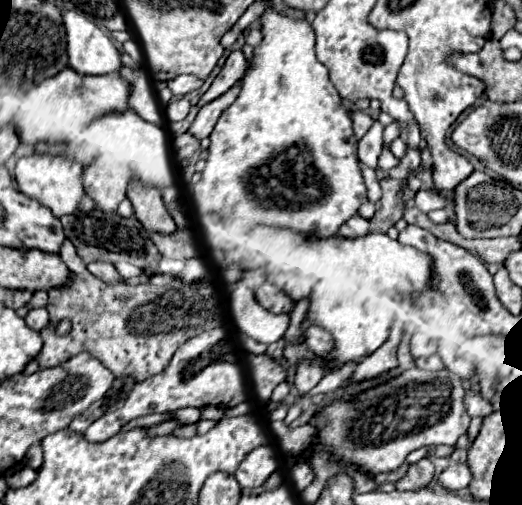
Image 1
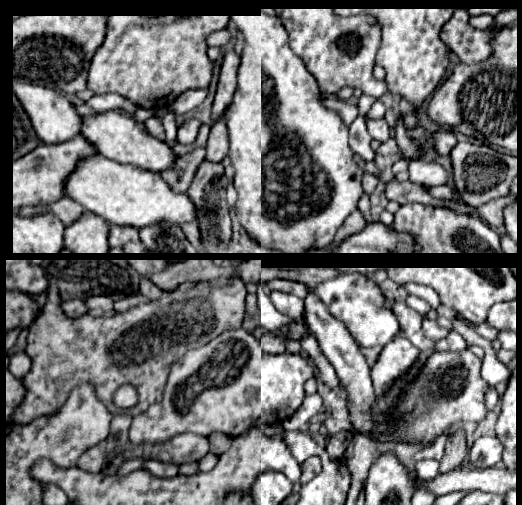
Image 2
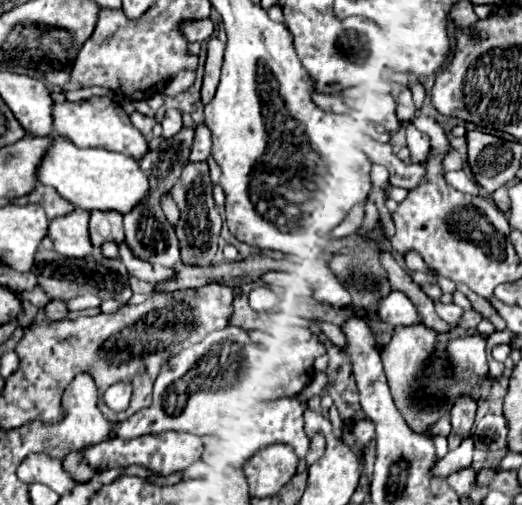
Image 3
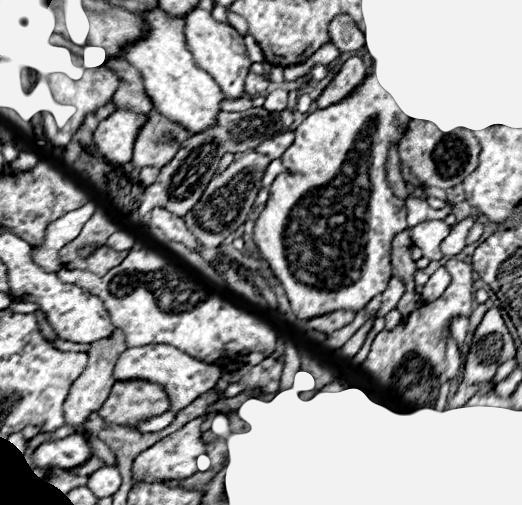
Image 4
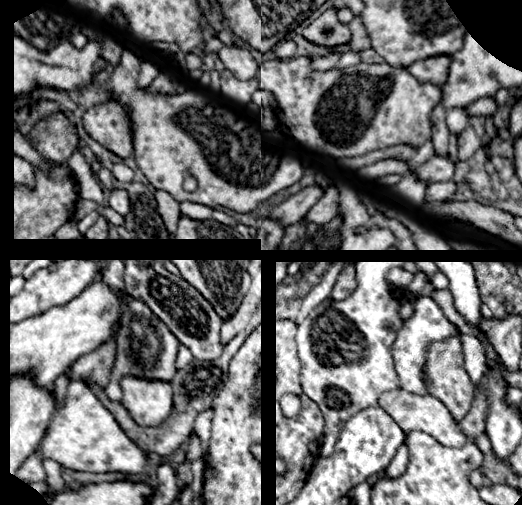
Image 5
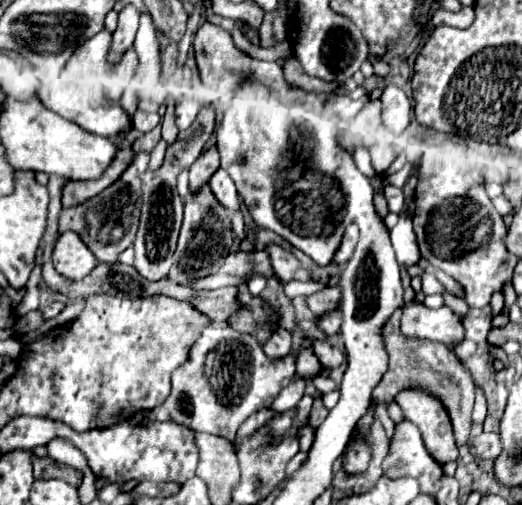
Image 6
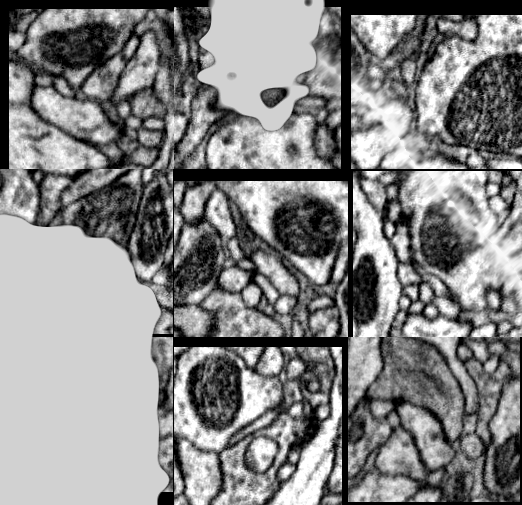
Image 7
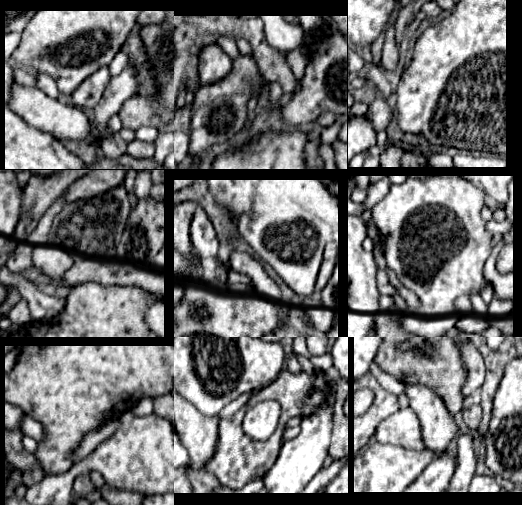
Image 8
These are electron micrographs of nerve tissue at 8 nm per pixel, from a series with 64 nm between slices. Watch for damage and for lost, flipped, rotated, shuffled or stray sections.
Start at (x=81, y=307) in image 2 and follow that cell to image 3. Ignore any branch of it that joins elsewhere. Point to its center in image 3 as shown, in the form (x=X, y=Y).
(x=58, y=311)

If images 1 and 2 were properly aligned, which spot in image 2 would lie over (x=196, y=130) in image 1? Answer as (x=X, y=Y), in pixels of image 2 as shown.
(x=214, y=148)

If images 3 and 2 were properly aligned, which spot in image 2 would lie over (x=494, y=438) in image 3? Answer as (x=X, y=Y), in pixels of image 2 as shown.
(x=485, y=460)

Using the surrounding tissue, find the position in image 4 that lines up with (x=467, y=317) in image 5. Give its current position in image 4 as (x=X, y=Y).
(x=193, y=412)

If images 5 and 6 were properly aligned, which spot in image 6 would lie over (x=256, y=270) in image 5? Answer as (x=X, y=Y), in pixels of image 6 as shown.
(x=234, y=265)

